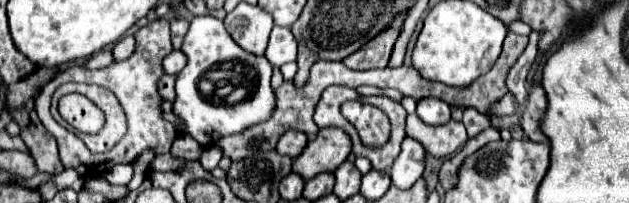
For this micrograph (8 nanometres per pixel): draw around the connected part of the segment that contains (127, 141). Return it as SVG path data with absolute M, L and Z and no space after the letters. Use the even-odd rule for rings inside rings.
M164 18L151 21L142 27L141 30L135 32L135 40L137 40L137 48L135 48L135 52L127 60L113 62L111 66L101 68L101 70L87 70L85 66L71 66L71 68L63 70L59 76L55 76L47 86L43 86L41 92L39 92L39 96L35 98L35 110L37 110L39 120L57 138L63 166L77 170L83 178L91 178L91 172L93 174L107 172L115 164L131 164L145 150L153 150L155 154L167 154L171 150L171 146L173 146L173 140L177 138L175 126L171 122L163 120L163 110L161 110L163 98L159 96L159 78L165 74L165 70L163 70L163 58L173 52L169 21ZM65 82L97 84L97 86L103 86L103 88L111 90L117 96L121 108L127 114L127 134L125 134L123 140L119 140L111 148L111 152L105 152L105 154L93 154L93 152L89 152L89 149L81 139L77 138L73 132L65 130L63 126L59 126L53 120L53 116L49 114L49 100L51 100L53 92L61 84L65 84Z

